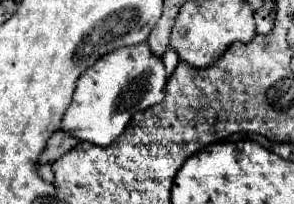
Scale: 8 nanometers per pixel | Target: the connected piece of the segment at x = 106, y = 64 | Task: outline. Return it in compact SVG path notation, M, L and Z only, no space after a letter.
M147 43L121 47L101 57L77 81L73 101L61 121L61 129L81 141L95 145L111 145L137 111L143 111L165 99L167 73L161 57L157 57Z

